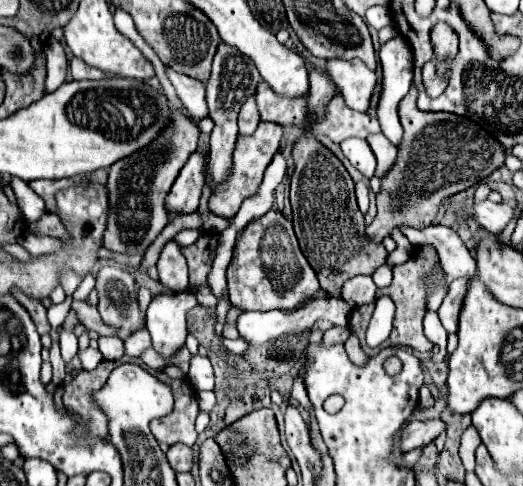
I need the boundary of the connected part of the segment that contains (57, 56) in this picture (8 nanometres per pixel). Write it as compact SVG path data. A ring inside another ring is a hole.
M54 38L48 40L46 48L44 48L44 54L46 54L46 68L48 68L48 76L46 76L46 82L44 82L44 88L46 92L54 92L66 78L66 70L68 70L68 62L66 62L66 54L60 46L60 42L56 42Z

